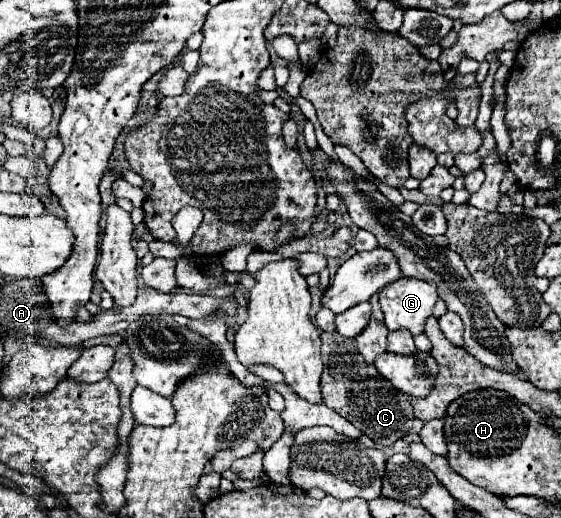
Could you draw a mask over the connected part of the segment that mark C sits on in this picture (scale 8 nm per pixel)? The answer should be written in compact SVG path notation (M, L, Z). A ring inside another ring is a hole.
M320 333L322 337L322 357L324 357L324 373L322 373L322 399L324 405L334 409L338 415L354 423L364 435L374 439L380 445L392 445L394 441L408 435L412 427L412 405L410 399L394 389L374 365L366 365L362 355L354 349L354 343L338 333Z

